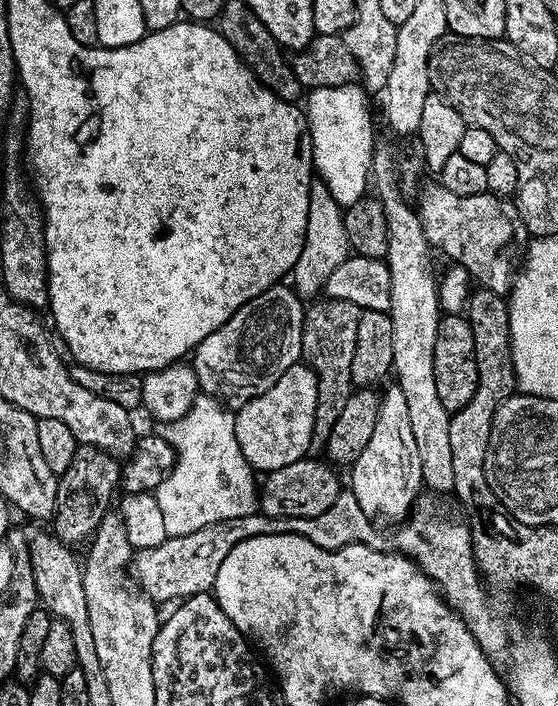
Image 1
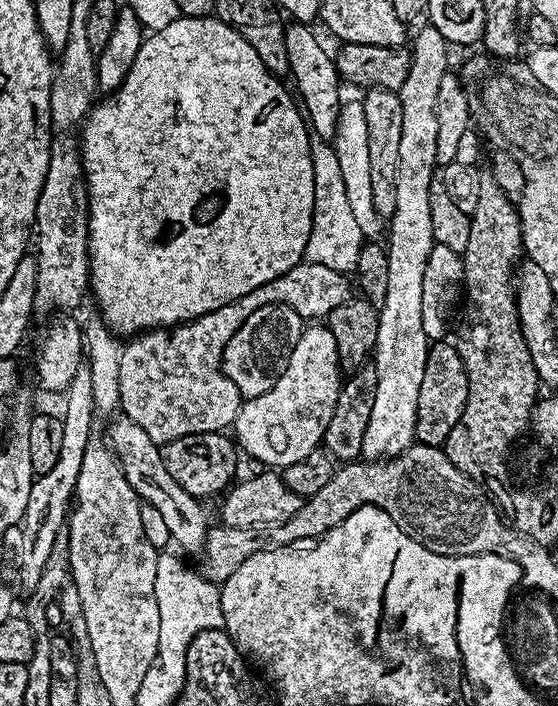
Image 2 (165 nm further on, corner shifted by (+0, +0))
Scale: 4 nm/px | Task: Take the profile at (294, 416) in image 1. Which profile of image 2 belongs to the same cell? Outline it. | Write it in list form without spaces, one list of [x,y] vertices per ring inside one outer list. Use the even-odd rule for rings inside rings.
[[[327,326],[305,327],[294,346],[294,354],[290,354],[290,362],[286,362],[286,370],[282,370],[282,378],[278,378],[278,382],[274,382],[274,386],[266,394],[247,397],[241,403],[234,425],[235,443],[243,451],[245,448],[254,459],[261,460],[264,463],[261,465],[272,470],[283,470],[294,462],[302,462],[314,449],[321,447],[324,431],[326,426],[330,426],[341,387],[342,369],[334,334],[330,334]]]

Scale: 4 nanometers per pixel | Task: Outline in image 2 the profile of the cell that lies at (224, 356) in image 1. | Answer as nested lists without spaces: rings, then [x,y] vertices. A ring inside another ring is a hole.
[[[271,304],[262,306],[238,326],[234,338],[226,342],[226,350],[220,359],[220,368],[238,386],[241,397],[261,396],[266,394],[282,378],[282,370],[286,370],[286,362],[290,362],[290,354],[294,354],[294,346],[302,331],[300,315],[290,306]]]

